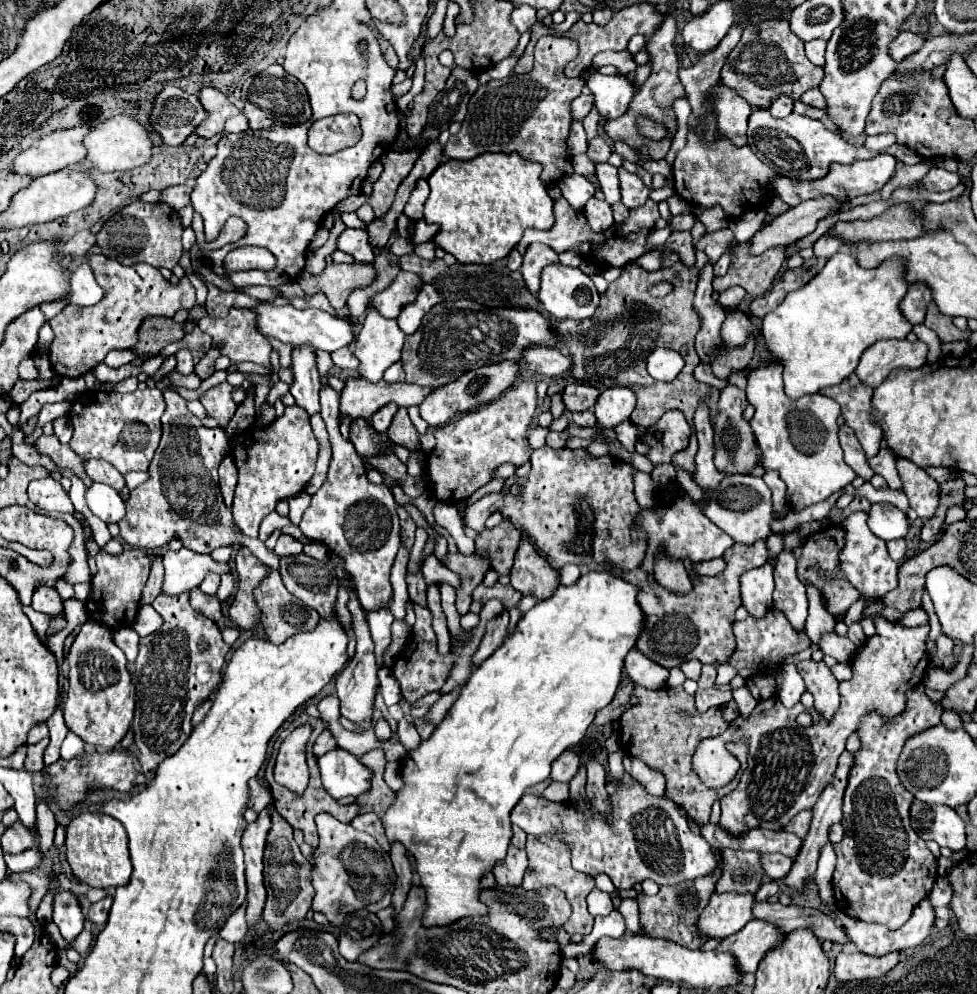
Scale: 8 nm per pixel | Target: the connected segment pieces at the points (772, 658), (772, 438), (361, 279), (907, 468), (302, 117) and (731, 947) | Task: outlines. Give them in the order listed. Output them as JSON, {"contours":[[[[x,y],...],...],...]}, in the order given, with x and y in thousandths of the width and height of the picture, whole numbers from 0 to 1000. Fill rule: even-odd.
{"contours":[[[[788,612],[780,622],[766,620],[759,626],[751,626],[751,640],[753,640],[753,654],[747,662],[747,670],[753,674],[768,674],[770,678],[792,678],[794,672],[798,672],[807,660],[829,652],[829,642],[825,634],[815,636],[815,632],[809,628],[802,616],[796,616],[794,612]]],[[[780,364],[766,376],[764,398],[774,410],[768,429],[782,455],[780,469],[784,473],[794,473],[805,485],[805,503],[813,513],[821,513],[850,501],[852,495],[864,491],[878,479],[862,461],[862,451],[856,439],[860,408],[852,400],[841,396],[825,396],[817,402],[809,402],[802,396],[800,366],[796,364]],[[811,439],[819,439],[819,451],[813,447]]],[[[338,266],[328,278],[319,278],[315,274],[309,274],[309,278],[303,282],[313,296],[321,296],[325,290],[330,290],[338,302],[338,306],[344,312],[350,312],[354,308],[356,298],[366,292],[375,290],[385,282],[383,266]]],[[[917,461],[917,471],[923,483],[923,491],[931,503],[931,509],[938,513],[938,517],[946,523],[954,521],[960,511],[960,485],[952,481],[942,469],[936,469],[927,461]]],[[[278,64],[270,72],[256,76],[248,87],[248,101],[250,101],[248,113],[254,119],[254,125],[258,131],[276,129],[280,125],[303,127],[319,119],[319,109],[315,103],[313,89],[307,85],[305,78],[297,76],[287,64]]],[[[768,926],[757,938],[741,944],[735,950],[733,958],[749,960],[755,978],[766,980],[766,978],[774,978],[782,960],[788,954],[796,952],[798,946],[800,946],[800,938],[796,938],[796,934],[780,926]]]]}

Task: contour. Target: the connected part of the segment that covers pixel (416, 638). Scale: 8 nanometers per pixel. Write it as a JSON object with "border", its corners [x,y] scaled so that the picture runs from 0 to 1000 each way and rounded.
{"border":[[[424,608],[424,614],[426,614],[426,628],[422,632],[422,640],[420,640],[420,646],[418,650],[414,652],[411,660],[405,664],[403,672],[401,672],[401,678],[403,682],[409,686],[410,697],[414,702],[420,708],[426,708],[432,700],[436,700],[438,696],[444,696],[444,694],[450,694],[452,688],[456,686],[459,682],[459,676],[465,668],[465,662],[463,658],[459,660],[448,660],[446,656],[446,638],[442,634],[442,618],[438,612],[430,610],[430,608]]]}

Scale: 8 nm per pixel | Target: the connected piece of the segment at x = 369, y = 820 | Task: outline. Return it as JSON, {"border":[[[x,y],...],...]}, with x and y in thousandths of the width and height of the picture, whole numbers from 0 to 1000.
{"border":[[[373,819],[373,821],[366,821],[360,825],[360,831],[364,835],[371,835],[371,837],[377,837],[381,841],[385,841],[394,857],[399,857],[400,851],[394,841],[393,831],[389,827],[389,823],[385,819]]]}

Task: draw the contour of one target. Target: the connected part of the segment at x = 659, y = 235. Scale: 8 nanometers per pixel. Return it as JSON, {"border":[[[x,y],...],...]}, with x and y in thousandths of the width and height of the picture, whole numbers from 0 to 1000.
{"border":[[[684,223],[683,227],[677,231],[667,231],[665,233],[665,237],[663,237],[663,245],[667,247],[678,247],[682,241],[684,241],[684,237],[688,235],[688,231],[686,231],[686,225]]]}

